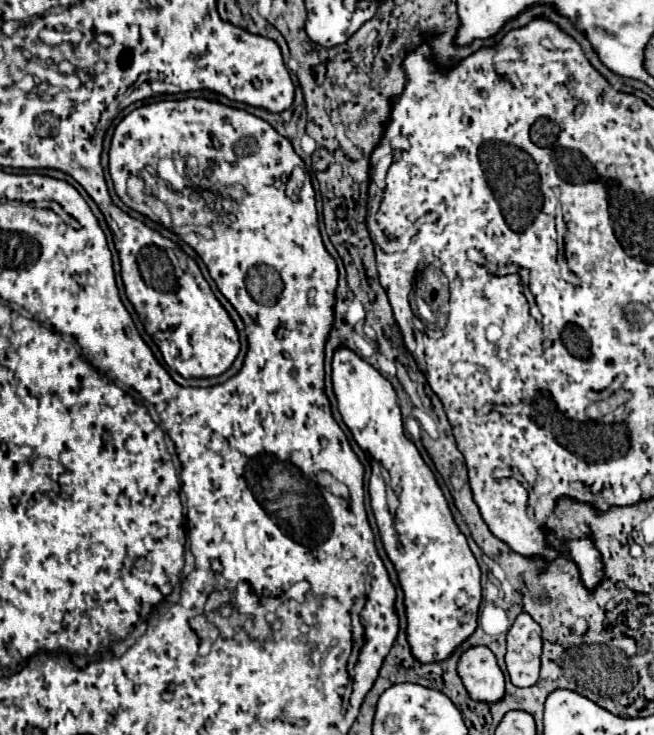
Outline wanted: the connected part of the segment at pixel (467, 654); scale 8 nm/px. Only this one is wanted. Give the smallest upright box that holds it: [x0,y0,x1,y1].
[457,646,505,704]

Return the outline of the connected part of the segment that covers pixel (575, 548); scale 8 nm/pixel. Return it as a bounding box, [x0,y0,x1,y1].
[564,537,603,588]

